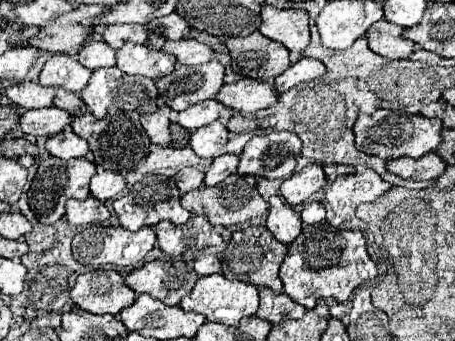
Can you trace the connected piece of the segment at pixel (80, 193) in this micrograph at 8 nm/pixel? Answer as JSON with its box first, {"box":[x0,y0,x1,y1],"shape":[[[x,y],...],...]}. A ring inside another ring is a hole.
{"box":[29,158,95,224],"shape":[[[47,158],[43,160],[29,188],[29,206],[35,212],[37,220],[43,224],[53,224],[65,216],[65,202],[69,198],[77,198],[77,200],[89,198],[89,180],[93,178],[93,174],[95,174],[95,164],[89,158],[75,158],[75,160]]]}

